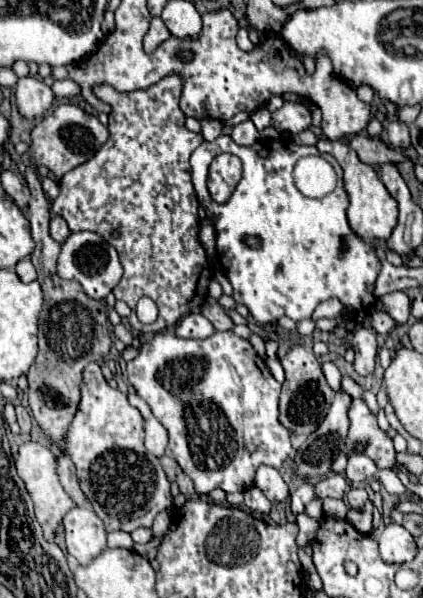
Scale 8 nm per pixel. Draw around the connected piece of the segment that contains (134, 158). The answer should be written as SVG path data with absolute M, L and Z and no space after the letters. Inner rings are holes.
M169 76L169 80L161 80L161 84L153 84L153 88L145 88L145 92L121 94L113 92L113 88L97 88L97 98L111 106L107 126L111 136L89 162L73 168L59 180L61 192L51 202L51 212L59 214L69 224L71 232L97 232L119 252L123 278L113 288L113 294L133 310L129 324L137 332L161 332L175 326L187 314L199 312L211 282L211 268L205 250L197 240L197 198L189 176L189 156L193 148L203 142L203 136L185 128L185 114L177 108L179 96L181 80L177 80L177 76ZM141 296L149 296L159 308L159 318L153 324L141 324L135 316L135 304Z

